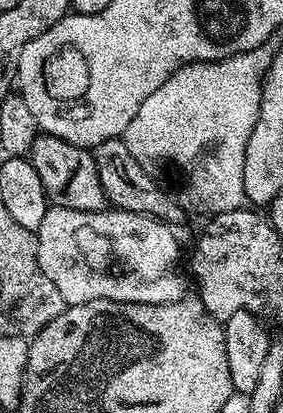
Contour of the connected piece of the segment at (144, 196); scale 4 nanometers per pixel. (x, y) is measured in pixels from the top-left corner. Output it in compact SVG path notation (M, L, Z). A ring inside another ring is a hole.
M121 138L109 139L104 141L99 147L93 148L94 160L96 161L96 169L100 172L100 183L104 185L106 199L117 210L131 211L137 215L152 215L155 219L167 225L179 225L186 219L186 215L182 212L182 207L149 175L147 164L140 162L136 157L132 157L132 153L128 153L125 143Z

